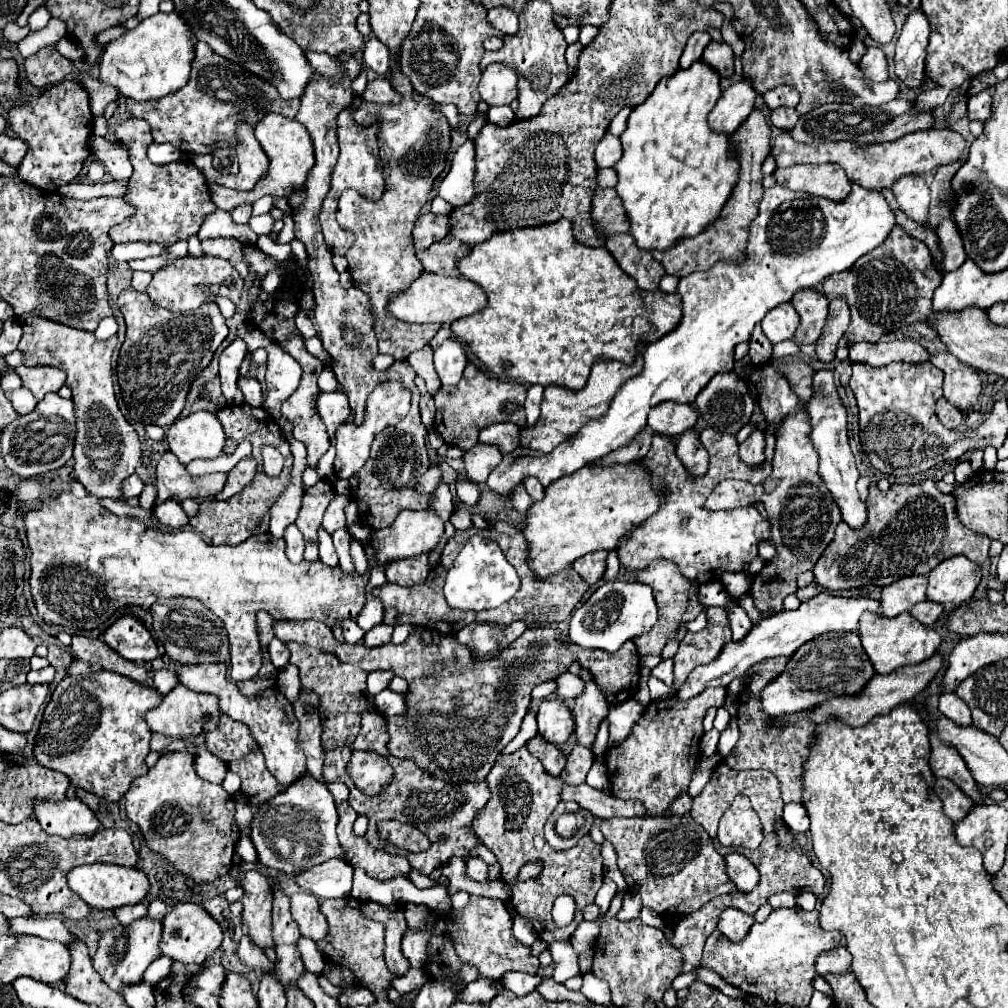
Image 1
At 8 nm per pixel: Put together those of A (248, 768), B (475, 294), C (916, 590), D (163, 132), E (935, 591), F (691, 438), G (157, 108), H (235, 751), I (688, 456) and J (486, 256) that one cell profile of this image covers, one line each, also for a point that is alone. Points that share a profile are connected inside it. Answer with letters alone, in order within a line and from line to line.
A
B
C
D G
E
F I
H
J

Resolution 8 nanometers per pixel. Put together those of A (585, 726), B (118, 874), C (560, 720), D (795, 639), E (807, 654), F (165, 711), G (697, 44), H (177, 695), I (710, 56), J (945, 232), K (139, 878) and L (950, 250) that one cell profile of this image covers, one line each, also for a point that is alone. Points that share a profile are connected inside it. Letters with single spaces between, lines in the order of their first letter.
A
B K
C
D
E
F H
G
I
J L

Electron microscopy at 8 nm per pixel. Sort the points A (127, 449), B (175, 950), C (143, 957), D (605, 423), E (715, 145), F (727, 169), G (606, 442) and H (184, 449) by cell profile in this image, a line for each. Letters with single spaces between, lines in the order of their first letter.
A
B
C
D G
E F
H

